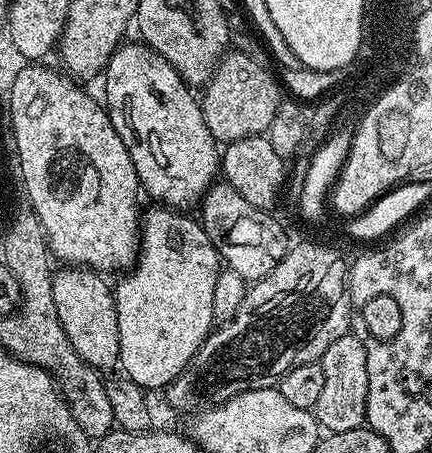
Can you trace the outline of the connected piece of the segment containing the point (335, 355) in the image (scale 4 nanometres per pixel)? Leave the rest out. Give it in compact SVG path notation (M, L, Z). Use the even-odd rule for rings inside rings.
M342 335L322 355L319 362L324 370L324 391L313 409L315 419L326 432L344 432L364 426L368 401L368 354L360 336Z

